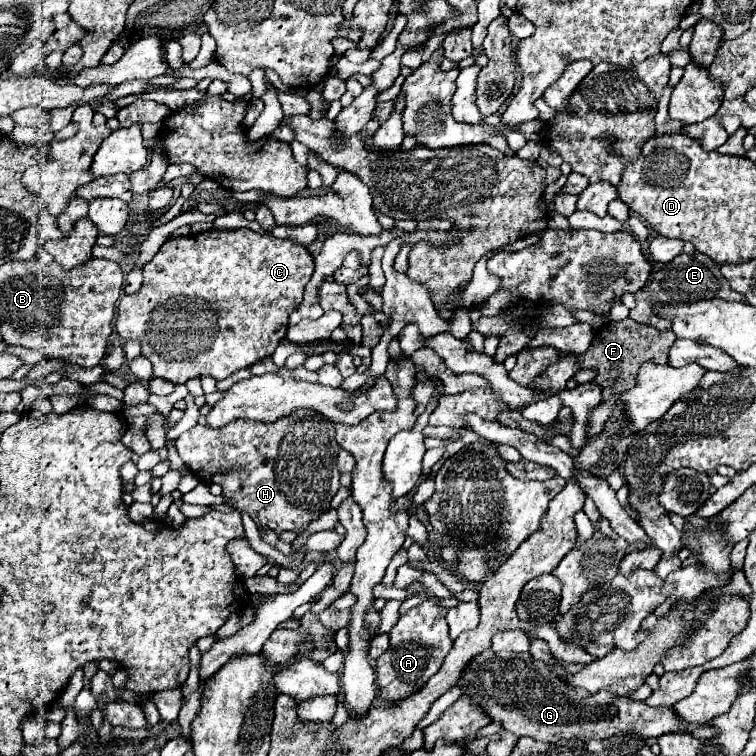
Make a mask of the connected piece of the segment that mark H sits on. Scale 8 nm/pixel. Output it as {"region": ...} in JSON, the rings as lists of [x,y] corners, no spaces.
{"region":[[[295,412],[295,416],[285,416],[283,420],[275,420],[275,422],[237,422],[235,426],[233,426],[233,422],[231,422],[231,424],[225,424],[225,426],[221,426],[221,428],[209,428],[209,426],[197,424],[197,426],[193,426],[191,430],[183,432],[183,434],[177,438],[175,444],[177,444],[177,452],[179,452],[181,460],[185,462],[185,466],[189,466],[191,472],[197,474],[201,482],[205,482],[205,484],[213,484],[213,482],[221,484],[223,496],[227,498],[227,504],[235,506],[235,508],[241,510],[241,512],[247,512],[259,528],[271,528],[271,530],[275,530],[277,534],[281,534],[281,532],[285,532],[285,530],[293,530],[293,532],[297,532],[297,534],[303,532],[303,528],[305,528],[311,520],[317,520],[325,510],[329,510],[331,498],[333,498],[333,494],[335,494],[337,488],[339,488],[339,468],[337,468],[339,444],[337,444],[337,440],[335,440],[335,426],[333,426],[329,420],[323,420],[323,416],[319,416],[317,412]]]}

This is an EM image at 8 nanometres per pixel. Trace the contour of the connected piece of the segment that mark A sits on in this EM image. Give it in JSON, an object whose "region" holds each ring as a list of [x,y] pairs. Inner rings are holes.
{"region":[[[411,582],[407,588],[413,596],[427,594],[429,598],[421,602],[419,606],[411,608],[407,614],[403,614],[397,624],[389,632],[389,648],[375,660],[375,672],[377,672],[377,684],[381,688],[381,694],[385,700],[395,702],[401,700],[415,690],[419,690],[441,666],[443,658],[449,654],[453,640],[449,638],[449,626],[445,620],[447,608],[439,604],[439,598],[431,594],[421,582]]]}

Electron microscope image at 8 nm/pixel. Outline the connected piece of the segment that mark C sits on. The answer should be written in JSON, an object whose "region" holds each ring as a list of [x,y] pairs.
{"region":[[[237,228],[237,230],[207,230],[207,232],[199,232],[199,234],[189,234],[183,238],[175,238],[175,240],[167,240],[161,250],[155,254],[155,258],[151,262],[147,262],[143,266],[143,284],[139,288],[139,292],[135,294],[125,294],[119,300],[117,306],[117,322],[115,322],[115,330],[119,336],[123,336],[125,340],[139,340],[143,356],[153,364],[153,374],[159,378],[165,378],[173,384],[185,384],[189,378],[203,378],[203,376],[211,376],[215,380],[223,380],[229,374],[253,366],[255,362],[269,358],[273,354],[273,350],[277,348],[277,344],[285,338],[287,326],[289,326],[289,314],[291,308],[295,308],[295,304],[299,304],[299,300],[303,298],[303,288],[309,282],[313,274],[313,256],[307,252],[305,246],[297,244],[295,240],[283,240],[283,238],[275,238],[271,232],[255,232],[249,228]]]}

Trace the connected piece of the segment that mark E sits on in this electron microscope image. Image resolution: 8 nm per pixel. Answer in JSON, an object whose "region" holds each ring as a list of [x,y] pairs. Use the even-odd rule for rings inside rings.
{"region":[[[683,252],[669,264],[661,264],[651,274],[649,282],[639,292],[635,292],[635,298],[637,298],[637,306],[629,312],[629,318],[633,318],[635,322],[641,322],[641,324],[651,324],[659,332],[669,330],[671,322],[663,320],[661,316],[655,316],[657,304],[687,304],[687,302],[711,300],[711,298],[721,298],[721,300],[729,300],[729,302],[745,302],[743,294],[731,290],[729,282],[719,272],[719,264],[701,252],[695,252],[695,254]]]}

